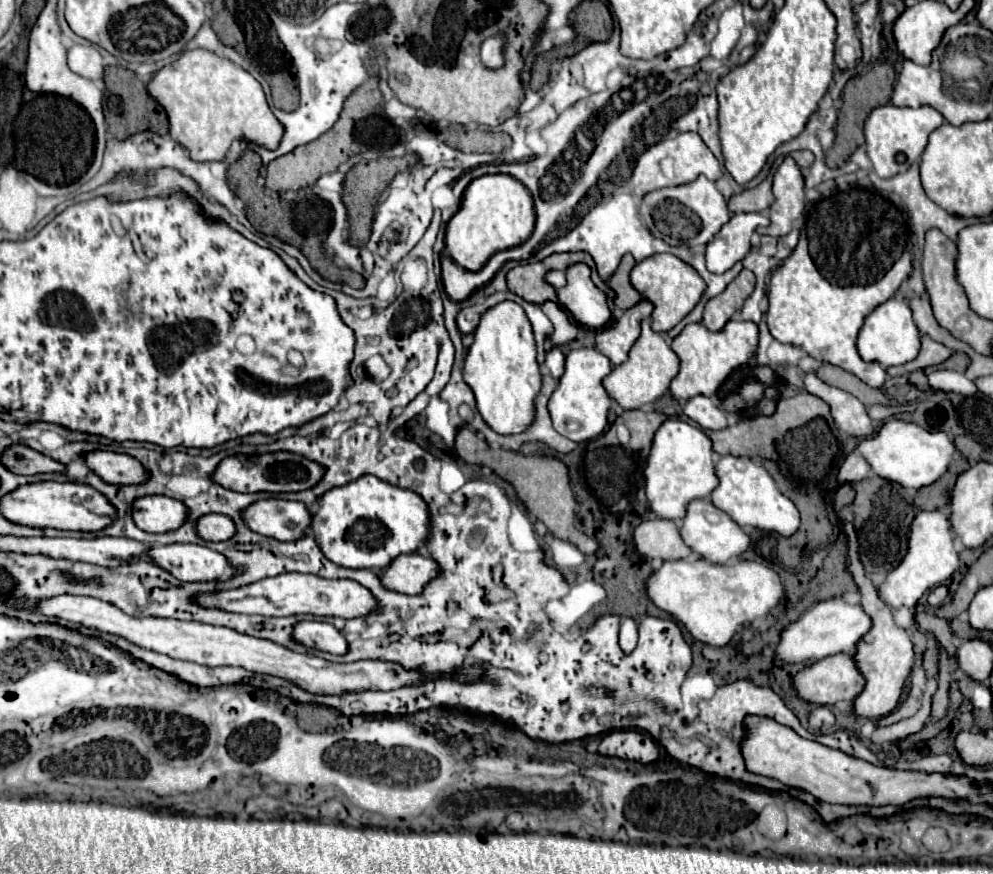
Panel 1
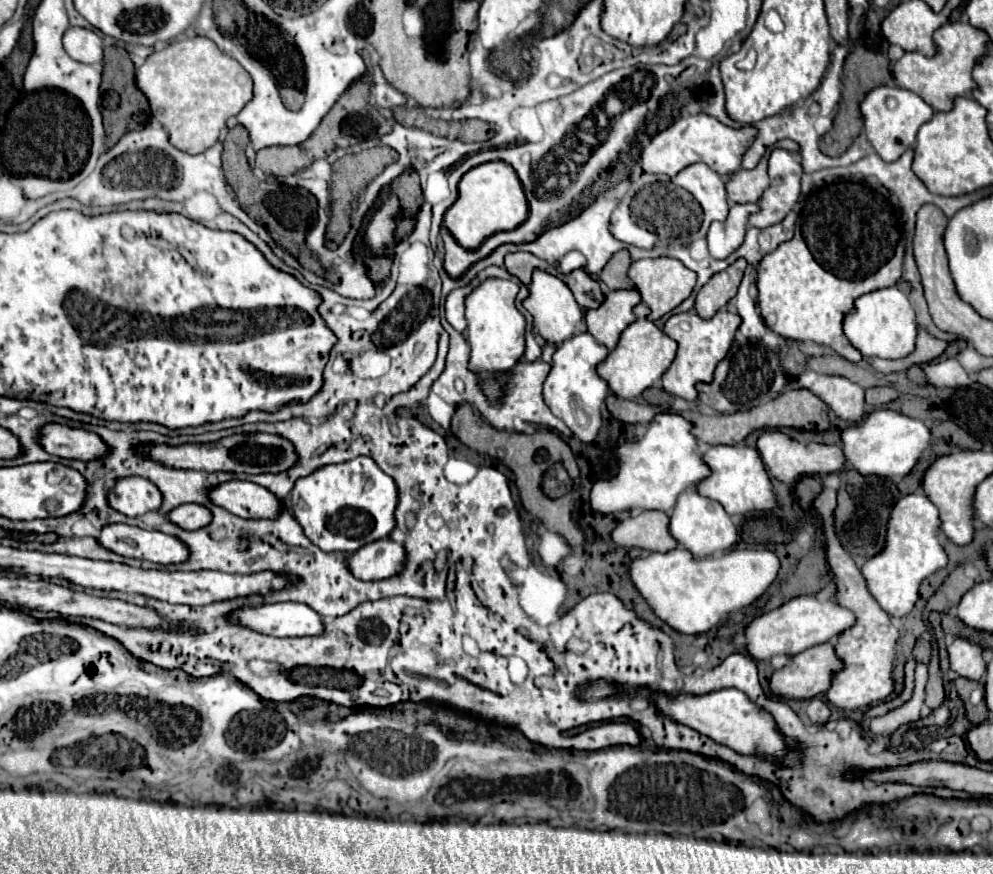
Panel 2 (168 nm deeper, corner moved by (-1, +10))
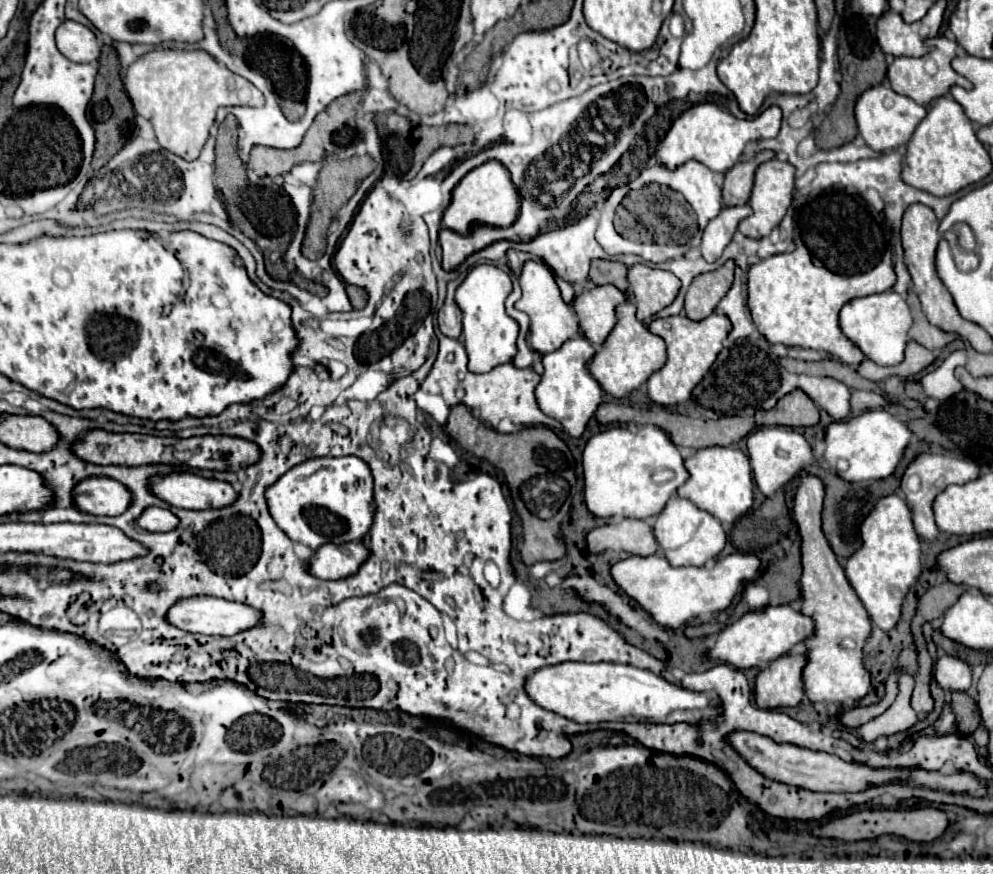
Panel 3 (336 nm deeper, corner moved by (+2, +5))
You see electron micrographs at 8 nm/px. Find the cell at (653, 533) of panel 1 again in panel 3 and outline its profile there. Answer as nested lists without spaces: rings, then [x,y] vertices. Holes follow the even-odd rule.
[[[621,520],[619,524],[605,524],[587,532],[589,552],[603,552],[607,548],[627,554],[649,556],[657,552],[653,528],[643,520]]]

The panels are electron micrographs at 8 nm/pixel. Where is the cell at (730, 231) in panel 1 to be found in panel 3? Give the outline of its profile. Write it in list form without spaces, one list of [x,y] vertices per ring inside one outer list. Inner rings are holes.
[[[745,204],[745,206],[731,206],[731,208],[723,208],[719,212],[717,218],[713,218],[705,232],[703,232],[703,242],[701,242],[701,254],[707,262],[713,262],[717,260],[723,250],[727,248],[727,244],[731,242],[739,222],[743,218],[747,218],[751,214],[751,206]]]

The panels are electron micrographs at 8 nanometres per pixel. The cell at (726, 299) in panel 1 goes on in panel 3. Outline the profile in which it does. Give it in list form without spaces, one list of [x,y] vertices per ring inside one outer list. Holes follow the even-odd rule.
[[[727,260],[721,268],[693,278],[693,282],[685,294],[687,318],[703,320],[715,310],[715,306],[727,294],[729,286],[733,282],[733,270],[735,270],[735,262]]]

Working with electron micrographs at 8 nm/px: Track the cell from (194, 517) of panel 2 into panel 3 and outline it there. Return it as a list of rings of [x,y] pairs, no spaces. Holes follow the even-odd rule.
[[[149,506],[141,512],[141,516],[135,522],[139,528],[143,528],[147,532],[169,532],[169,530],[173,530],[173,526],[177,526],[179,520],[165,508]]]

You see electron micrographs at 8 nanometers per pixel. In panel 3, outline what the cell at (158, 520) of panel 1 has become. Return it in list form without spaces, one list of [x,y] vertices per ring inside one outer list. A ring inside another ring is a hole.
[[[85,478],[75,484],[71,498],[77,510],[95,516],[117,516],[129,508],[129,490],[113,478]]]

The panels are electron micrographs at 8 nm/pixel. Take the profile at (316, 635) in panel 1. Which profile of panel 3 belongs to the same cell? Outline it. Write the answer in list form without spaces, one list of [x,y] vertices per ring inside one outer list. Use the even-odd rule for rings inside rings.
[[[191,596],[177,600],[167,610],[167,622],[175,628],[181,628],[185,632],[199,632],[199,634],[213,634],[213,636],[233,636],[249,626],[255,626],[261,620],[261,614],[253,610],[251,606],[241,606],[237,602],[221,600],[215,596]]]

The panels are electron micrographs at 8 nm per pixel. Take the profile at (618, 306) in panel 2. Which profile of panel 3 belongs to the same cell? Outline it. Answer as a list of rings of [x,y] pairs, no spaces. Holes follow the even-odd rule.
[[[611,284],[591,286],[573,300],[573,308],[579,316],[579,326],[587,340],[599,348],[617,324],[615,306],[625,300],[625,294]]]

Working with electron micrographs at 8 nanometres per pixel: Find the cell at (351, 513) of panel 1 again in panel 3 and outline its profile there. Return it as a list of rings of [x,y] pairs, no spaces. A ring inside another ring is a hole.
[[[357,456],[311,458],[287,470],[265,490],[265,502],[275,524],[295,542],[317,550],[325,542],[359,542],[373,524],[373,476]]]

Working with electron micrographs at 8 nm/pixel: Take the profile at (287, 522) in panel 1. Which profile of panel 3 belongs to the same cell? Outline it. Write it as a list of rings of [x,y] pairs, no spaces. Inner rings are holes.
[[[171,472],[149,478],[149,490],[175,508],[207,510],[221,508],[237,498],[237,490],[227,482],[203,478],[193,472]]]

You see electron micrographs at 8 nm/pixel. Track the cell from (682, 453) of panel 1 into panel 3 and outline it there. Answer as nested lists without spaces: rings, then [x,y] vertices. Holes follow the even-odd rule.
[[[629,423],[609,428],[589,438],[583,452],[585,470],[585,504],[591,514],[609,518],[639,518],[657,516],[675,490],[689,478],[683,458],[669,442],[669,436],[654,425]],[[667,470],[669,480],[657,480],[655,474]]]

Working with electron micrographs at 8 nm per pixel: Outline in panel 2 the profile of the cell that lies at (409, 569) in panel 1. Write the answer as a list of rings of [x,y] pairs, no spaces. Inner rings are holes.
[[[392,539],[364,545],[348,557],[348,567],[362,581],[380,581],[398,575],[406,565],[406,549]]]

